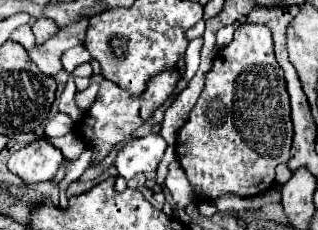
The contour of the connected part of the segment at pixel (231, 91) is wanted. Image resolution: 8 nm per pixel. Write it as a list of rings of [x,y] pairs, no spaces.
[[[241,24],[235,30],[233,42],[215,54],[215,62],[207,74],[199,102],[195,104],[187,122],[177,134],[175,154],[187,174],[195,200],[213,202],[223,194],[251,198],[269,190],[275,180],[275,168],[289,160],[289,148],[293,138],[293,124],[289,114],[289,94],[283,82],[283,72],[279,70],[273,54],[271,32],[267,30],[267,26]]]

